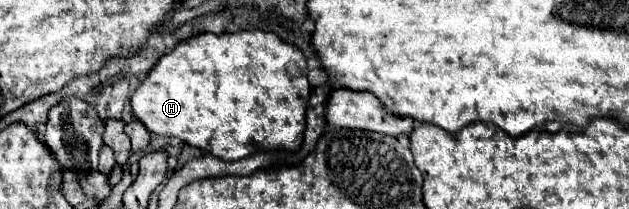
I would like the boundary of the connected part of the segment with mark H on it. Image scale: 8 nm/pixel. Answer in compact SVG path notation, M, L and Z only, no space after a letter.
M261 29L221 35L201 33L179 41L171 53L159 59L147 79L135 89L131 111L151 133L177 137L223 161L237 161L259 149L299 149L303 143L303 117L309 93L305 55L297 47L281 41L275 33Z

